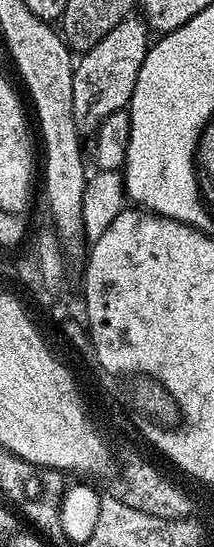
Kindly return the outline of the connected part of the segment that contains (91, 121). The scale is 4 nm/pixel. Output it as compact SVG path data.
M132 16L115 26L102 42L78 59L73 69L73 113L78 125L96 129L109 115L128 105L150 43L148 23Z

